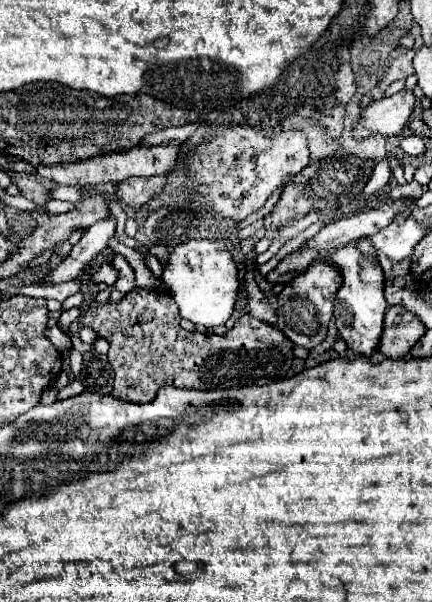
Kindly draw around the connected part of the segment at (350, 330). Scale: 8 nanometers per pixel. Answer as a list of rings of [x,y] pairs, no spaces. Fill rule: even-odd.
[[[348,244],[344,248],[330,250],[326,254],[326,260],[334,264],[344,278],[344,284],[334,298],[334,320],[340,338],[354,354],[372,358],[372,354],[376,354],[380,346],[380,336],[384,330],[384,312],[386,312],[384,274],[378,264],[378,258],[362,254],[354,244]]]

